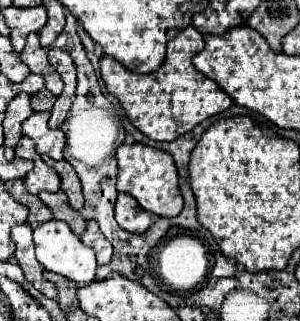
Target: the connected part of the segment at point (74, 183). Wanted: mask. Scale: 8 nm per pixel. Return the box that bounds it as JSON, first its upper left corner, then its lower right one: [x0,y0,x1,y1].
[42,155,84,211]

